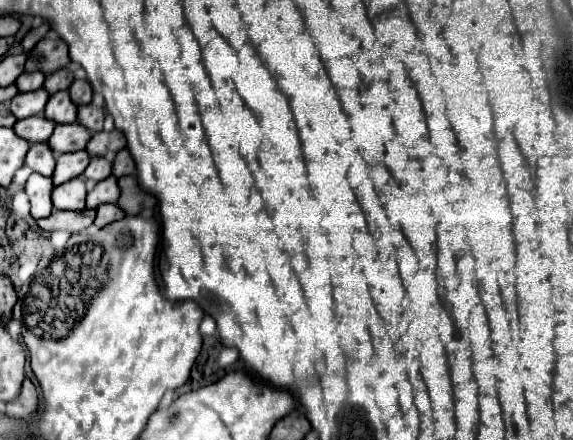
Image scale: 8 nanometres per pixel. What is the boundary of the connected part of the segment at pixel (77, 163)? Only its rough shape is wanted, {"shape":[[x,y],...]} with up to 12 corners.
{"shape":[[87,151],[63,153],[57,159],[53,183],[79,177],[89,165]]}

